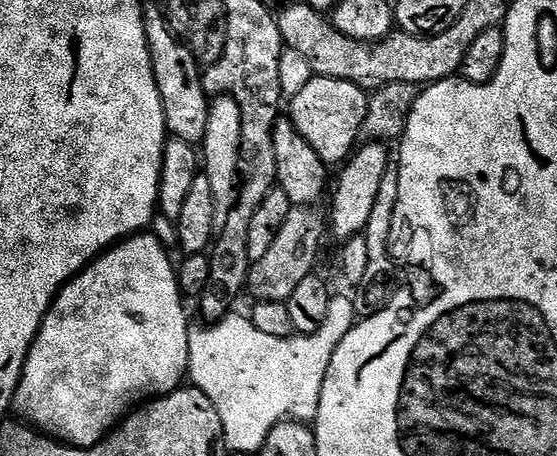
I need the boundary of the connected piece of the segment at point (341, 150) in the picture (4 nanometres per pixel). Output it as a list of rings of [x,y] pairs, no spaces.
[[[312,77],[301,93],[290,96],[291,124],[313,145],[317,157],[328,165],[342,164],[356,150],[363,135],[363,122],[367,116],[368,92],[349,81],[333,77]]]

